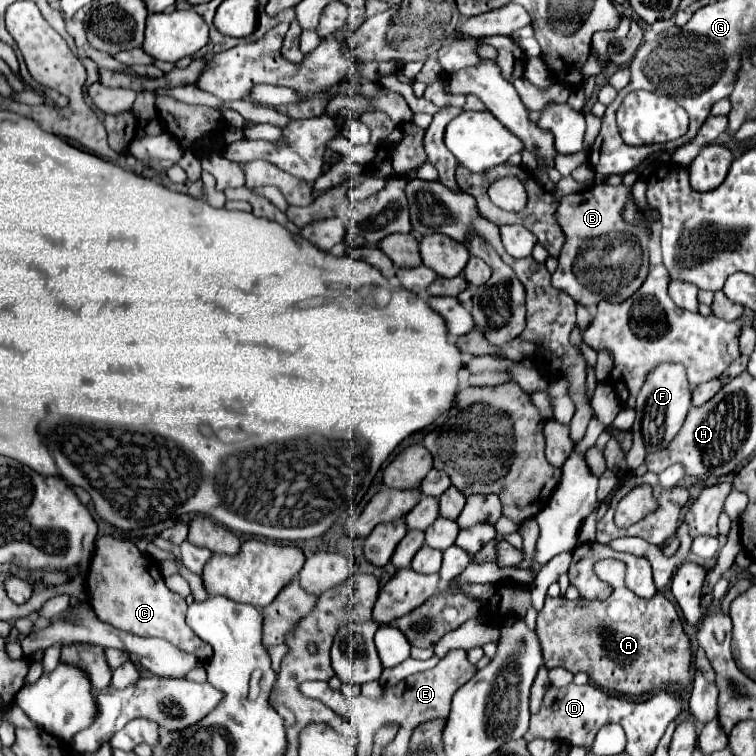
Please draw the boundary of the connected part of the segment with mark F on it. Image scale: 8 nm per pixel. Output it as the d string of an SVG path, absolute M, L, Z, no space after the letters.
M675 362L655 366L647 374L647 378L637 394L637 406L635 406L637 418L631 428L633 430L633 446L625 458L629 470L639 468L643 464L645 454L663 450L675 438L689 408L691 408L691 386L687 382L685 368Z

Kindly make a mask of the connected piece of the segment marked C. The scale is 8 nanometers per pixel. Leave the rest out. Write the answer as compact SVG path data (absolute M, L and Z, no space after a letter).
M101 536L101 540L97 538L95 554L87 574L87 590L91 608L101 618L101 622L137 636L165 638L179 650L185 650L201 660L209 660L213 656L211 646L203 642L185 622L187 602L165 586L157 562L151 556L139 552L133 542L117 540L113 536Z

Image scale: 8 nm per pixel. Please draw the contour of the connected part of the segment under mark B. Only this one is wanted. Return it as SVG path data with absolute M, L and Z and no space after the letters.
M593 184L581 192L563 196L559 202L555 218L565 234L565 244L551 282L587 308L597 306L601 300L627 300L649 274L649 234L621 218L621 208L627 200L627 186Z

